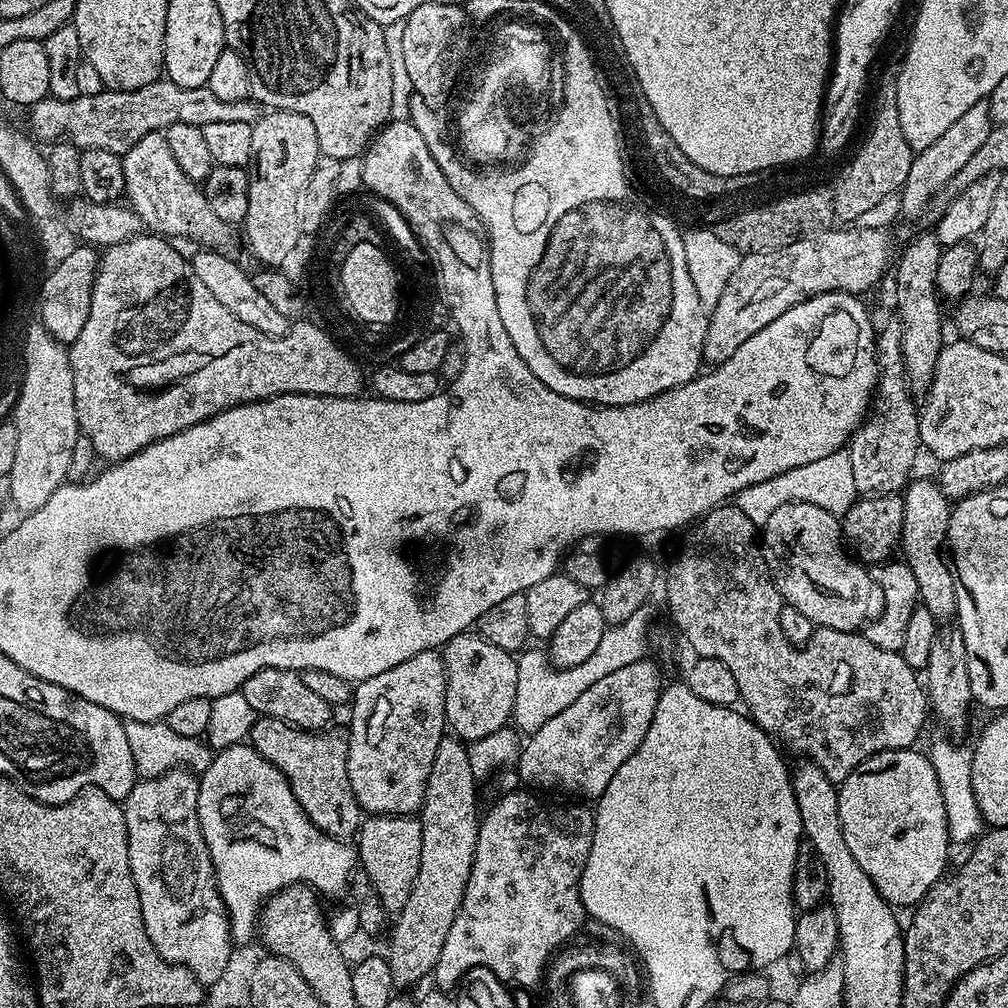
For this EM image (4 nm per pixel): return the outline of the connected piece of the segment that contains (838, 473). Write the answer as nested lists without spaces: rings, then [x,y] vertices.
[[[847,451],[826,454],[826,458],[818,458],[814,462],[806,462],[806,466],[794,466],[794,470],[786,470],[774,478],[766,478],[766,482],[754,482],[754,486],[746,486],[746,490],[737,492],[734,507],[742,510],[750,522],[763,526],[766,518],[778,510],[778,506],[786,506],[790,502],[810,502],[810,506],[822,506],[822,510],[830,510],[830,514],[844,517],[853,503],[858,499],[854,486],[854,469],[850,467]]]

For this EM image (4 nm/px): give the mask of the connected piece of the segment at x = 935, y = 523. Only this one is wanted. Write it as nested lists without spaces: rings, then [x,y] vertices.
[[[913,479],[904,489],[902,497],[904,509],[902,510],[902,530],[898,548],[901,553],[904,551],[903,563],[910,566],[910,570],[914,573],[914,579],[918,582],[920,587],[919,603],[922,607],[930,610],[930,614],[934,614],[934,618],[938,622],[951,621],[956,614],[956,579],[952,577],[952,570],[944,553],[948,538],[948,523],[952,513],[950,501],[947,496],[942,494],[939,483],[935,479]]]

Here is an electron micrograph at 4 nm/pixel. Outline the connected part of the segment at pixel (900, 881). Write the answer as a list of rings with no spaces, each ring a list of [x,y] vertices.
[[[899,748],[874,754],[838,784],[838,818],[842,818],[846,846],[850,854],[854,854],[858,866],[866,870],[882,898],[897,909],[911,909],[919,904],[945,875],[944,867],[948,864],[950,837],[942,786],[938,786],[938,774],[934,774],[932,761],[923,751],[916,751]]]

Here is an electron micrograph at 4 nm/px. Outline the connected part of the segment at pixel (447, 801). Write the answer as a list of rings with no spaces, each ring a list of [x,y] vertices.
[[[446,734],[440,739],[438,754],[434,754],[424,805],[418,813],[422,826],[422,862],[418,862],[418,878],[414,878],[406,906],[402,906],[395,917],[392,941],[386,951],[390,978],[397,989],[407,989],[404,988],[407,984],[416,984],[423,976],[431,977],[438,954],[442,954],[442,946],[446,946],[446,934],[450,934],[450,926],[454,926],[454,918],[462,906],[482,819],[481,813],[476,813],[476,784],[478,777],[470,766],[465,741]]]

